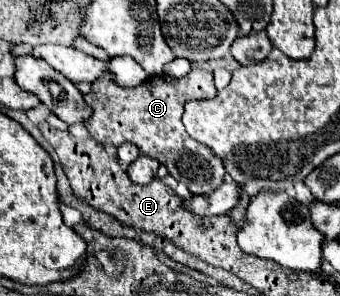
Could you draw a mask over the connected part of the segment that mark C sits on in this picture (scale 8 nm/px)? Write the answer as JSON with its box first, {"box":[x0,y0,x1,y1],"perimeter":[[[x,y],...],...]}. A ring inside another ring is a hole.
{"box":[85,68,225,196],"perimeter":[[[193,68],[183,78],[171,78],[167,74],[151,76],[137,88],[121,88],[109,80],[109,76],[99,76],[91,84],[91,92],[85,94],[87,104],[93,108],[93,116],[85,122],[89,134],[105,144],[119,146],[123,142],[133,142],[141,154],[167,166],[169,174],[183,182],[193,196],[213,192],[225,178],[225,166],[219,156],[213,154],[201,142],[195,142],[181,122],[185,102],[193,98],[213,98],[217,88],[213,84],[213,74],[203,68]]]}

